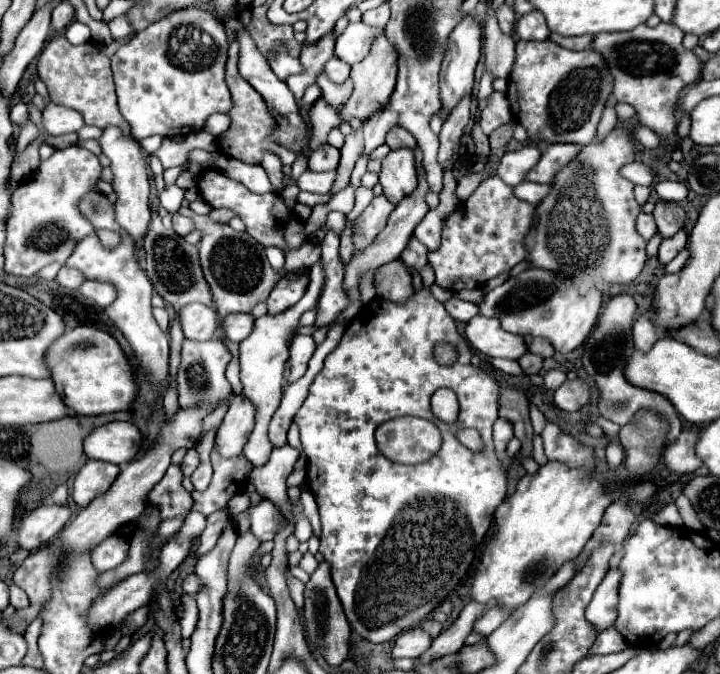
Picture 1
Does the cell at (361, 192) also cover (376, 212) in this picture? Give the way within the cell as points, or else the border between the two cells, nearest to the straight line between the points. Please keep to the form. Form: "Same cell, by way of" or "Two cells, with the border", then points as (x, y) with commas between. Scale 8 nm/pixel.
Two cells, with the border (350, 223), (355, 222), (355, 219), (362, 213), (362, 210), (365, 210), (369, 206), (369, 203), (371, 203), (374, 196)

